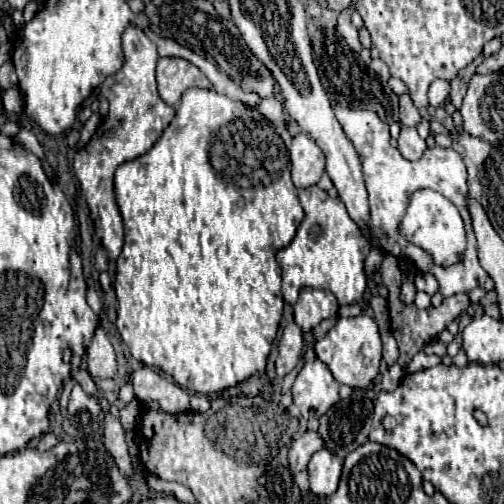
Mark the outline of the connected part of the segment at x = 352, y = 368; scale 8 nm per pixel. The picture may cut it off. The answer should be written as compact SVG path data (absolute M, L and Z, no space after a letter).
M358 315L350 319L340 317L336 325L322 339L316 341L316 357L326 363L340 385L366 387L378 375L378 367L382 361L382 341L376 321L368 315Z

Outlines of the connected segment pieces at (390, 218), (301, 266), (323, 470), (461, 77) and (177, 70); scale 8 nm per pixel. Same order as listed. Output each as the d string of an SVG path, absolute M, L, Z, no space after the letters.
M332 105L336 119L340 121L346 137L352 141L356 153L360 155L362 167L364 167L364 181L368 189L368 201L370 201L370 221L368 227L372 231L374 243L380 245L388 255L394 255L396 259L408 259L414 263L414 255L420 255L420 247L412 245L398 233L398 223L404 217L404 207L410 199L410 195L416 189L430 187L438 193L442 193L446 199L454 201L458 211L462 213L464 225L466 225L466 235L468 235L468 249L466 251L476 251L476 237L472 233L472 223L470 223L470 213L466 209L466 195L468 195L468 185L466 185L466 167L462 157L454 149L442 149L442 147L432 147L428 149L420 159L416 161L406 161L396 147L390 145L390 131L388 123L378 117L374 111L354 111L352 107L338 107Z
M314 187L300 189L298 199L304 207L304 219L296 231L296 237L288 247L276 253L276 261L282 269L282 297L294 305L302 287L328 289L336 295L340 305L350 305L363 298L368 278L362 271L364 259L372 245L368 235L358 223L354 223L340 199L328 197L326 191Z
M320 449L308 463L312 493L332 495L338 487L340 471L342 459L338 459L338 455L334 455L330 449Z
M480 54L464 69L464 71L460 71L454 79L452 79L450 86L450 99L452 99L452 105L456 107L456 111L460 109L462 100L464 99L464 95L466 95L468 88L468 79L474 75L474 71L476 71L476 65L480 65L482 61L485 59L483 54Z
M176 57L158 59L156 79L158 79L158 93L168 105L178 105L182 93L190 87L204 87L204 89L212 87L208 77L196 65Z

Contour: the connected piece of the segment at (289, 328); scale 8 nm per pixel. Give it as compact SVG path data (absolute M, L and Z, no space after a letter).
M288 323L284 327L280 345L278 345L278 359L276 359L276 373L280 377L284 377L286 373L290 373L298 359L302 355L302 331L296 323Z

